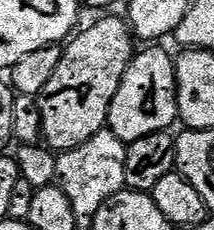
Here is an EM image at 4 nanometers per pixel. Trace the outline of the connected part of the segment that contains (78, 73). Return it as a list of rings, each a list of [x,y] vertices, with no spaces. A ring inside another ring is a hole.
[[[123,17],[100,18],[93,26],[82,30],[63,47],[58,68],[54,68],[54,76],[50,76],[46,88],[42,88],[38,96],[42,108],[43,141],[56,152],[77,149],[107,127],[114,92],[118,92],[118,84],[122,84],[122,76],[126,76],[126,68],[131,64],[134,53],[134,35]]]

